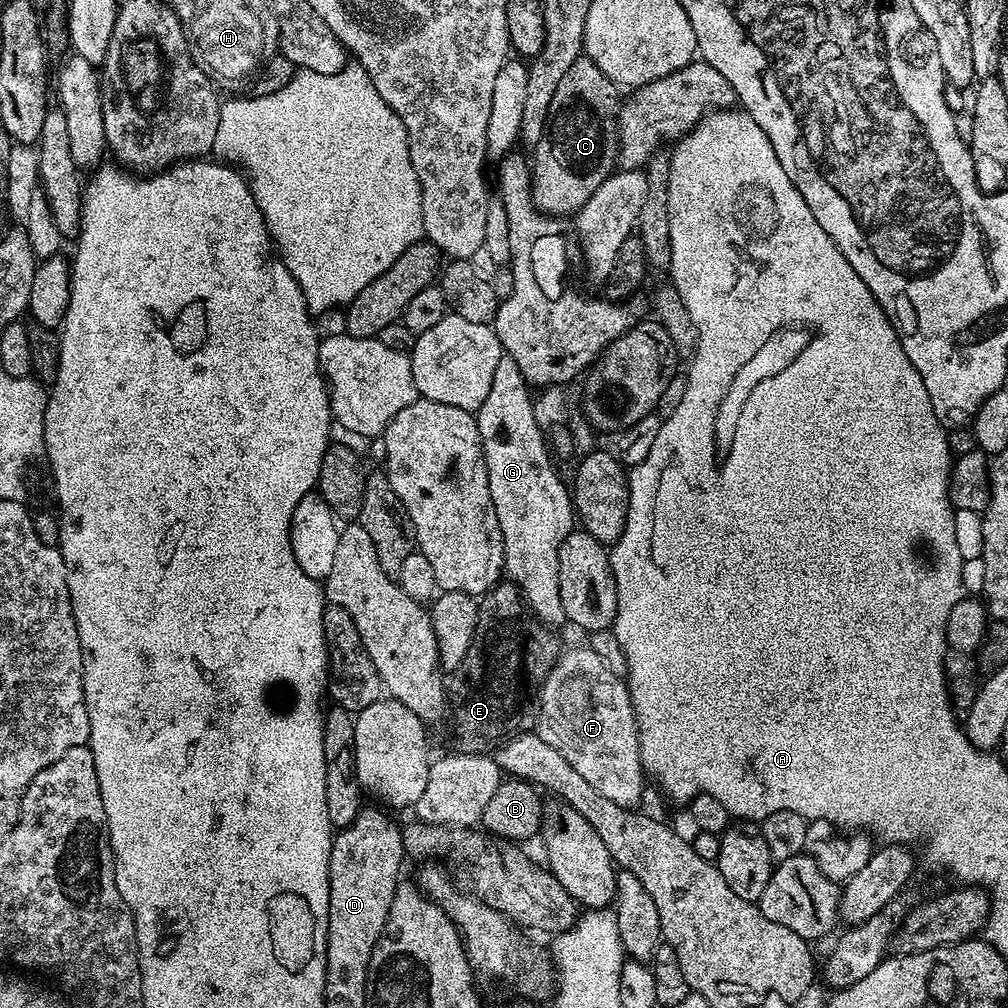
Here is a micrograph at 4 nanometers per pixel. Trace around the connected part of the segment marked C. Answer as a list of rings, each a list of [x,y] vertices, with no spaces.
[[[581,58],[566,70],[554,98],[550,98],[550,114],[544,127],[542,138],[531,153],[532,166],[532,201],[539,212],[553,218],[568,218],[580,211],[580,208],[606,182],[618,164],[620,138],[618,135],[618,96],[617,85],[595,65],[595,62]]]

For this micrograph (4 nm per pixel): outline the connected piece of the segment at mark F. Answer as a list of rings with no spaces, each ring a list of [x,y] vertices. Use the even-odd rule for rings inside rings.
[[[589,646],[572,648],[565,651],[556,665],[550,670],[538,693],[538,735],[545,742],[554,746],[598,794],[610,798],[610,802],[618,802],[618,806],[635,809],[636,803],[644,796],[644,780],[646,773],[640,761],[640,739],[632,699],[628,693],[625,677],[614,674]]]

